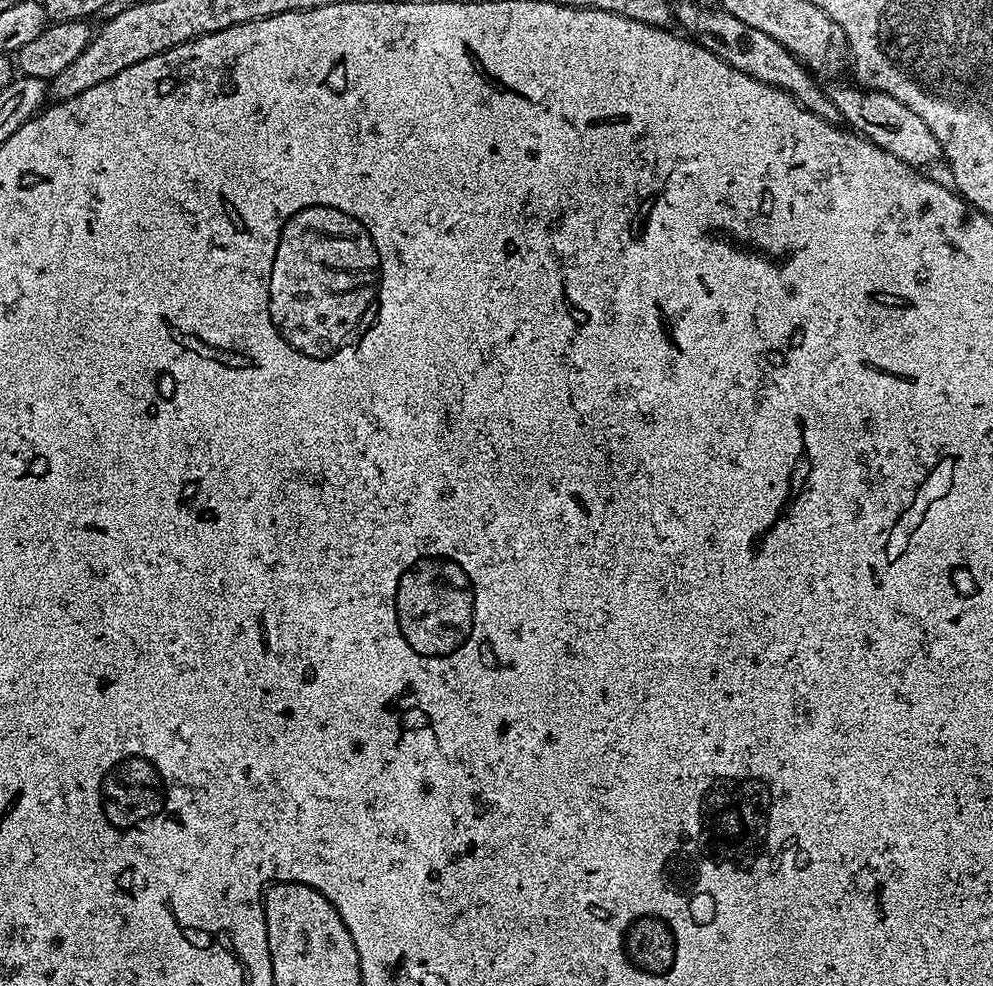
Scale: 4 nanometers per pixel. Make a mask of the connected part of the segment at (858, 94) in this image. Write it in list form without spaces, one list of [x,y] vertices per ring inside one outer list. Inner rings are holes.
[[[863,86],[855,87],[831,89],[830,92],[831,100],[839,112],[839,119],[851,131],[866,137],[882,150],[894,154],[894,158],[917,170],[923,169],[923,164],[928,164],[931,160],[941,159],[938,138],[930,134],[930,126],[926,126],[926,122],[922,122],[922,118],[918,118],[914,110],[902,106],[898,98],[890,98],[890,94],[885,92],[874,92]]]

